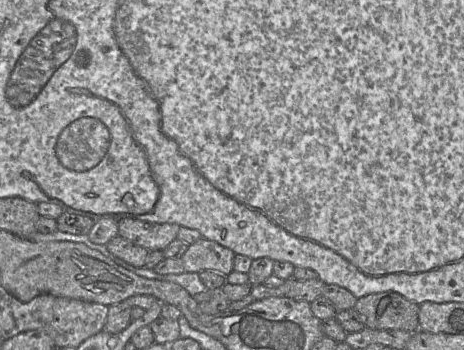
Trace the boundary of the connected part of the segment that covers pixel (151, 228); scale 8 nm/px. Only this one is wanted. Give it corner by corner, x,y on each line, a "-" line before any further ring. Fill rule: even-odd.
125,217
118,221
119,235
148,251
163,251
178,237
180,226
174,223
150,223

